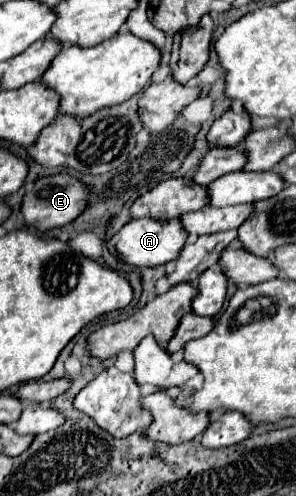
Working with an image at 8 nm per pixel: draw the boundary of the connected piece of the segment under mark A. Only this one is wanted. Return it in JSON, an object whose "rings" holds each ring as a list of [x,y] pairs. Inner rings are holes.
{"rings":[[[134,219],[128,221],[110,241],[108,251],[118,257],[120,261],[134,265],[134,267],[156,267],[168,261],[174,261],[180,249],[186,243],[188,233],[182,229],[178,219],[172,221],[154,221],[154,219]]]}

